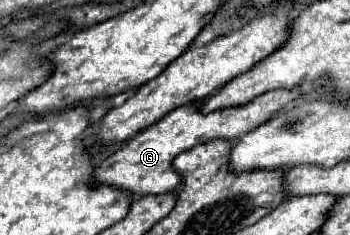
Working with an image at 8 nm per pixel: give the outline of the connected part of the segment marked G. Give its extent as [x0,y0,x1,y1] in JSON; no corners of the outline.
[93,84,311,196]

